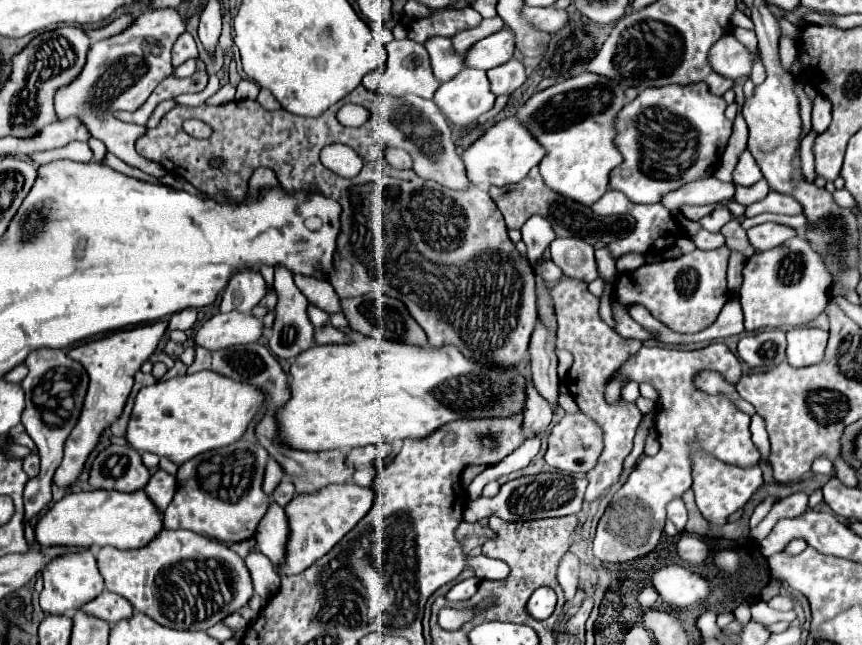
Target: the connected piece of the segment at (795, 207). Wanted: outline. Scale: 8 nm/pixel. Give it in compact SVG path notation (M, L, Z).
M769 191L769 195L757 203L751 203L747 205L745 209L745 217L755 217L759 213L783 213L783 215L799 215L803 213L801 205L789 197L789 195L783 195L783 193L777 193L777 191Z

